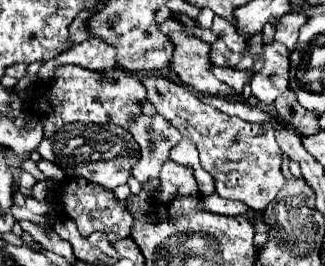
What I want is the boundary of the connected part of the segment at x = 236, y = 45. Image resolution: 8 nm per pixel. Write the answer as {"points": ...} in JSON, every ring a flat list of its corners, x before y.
{"points":[[214,17,214,25,212,31,220,35,220,39,230,47,230,51,242,53,246,49,246,39,242,39,242,33,238,33,238,29,234,29,232,23,224,21,222,17]]}

